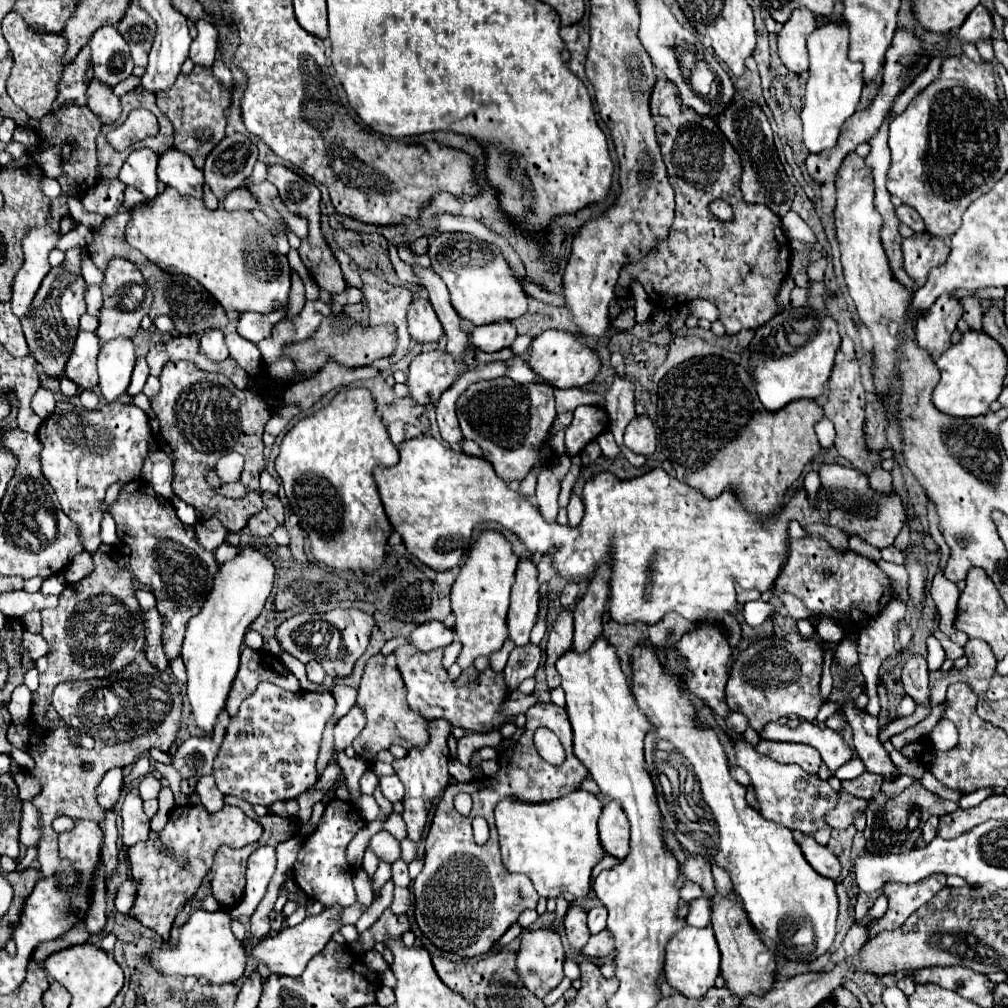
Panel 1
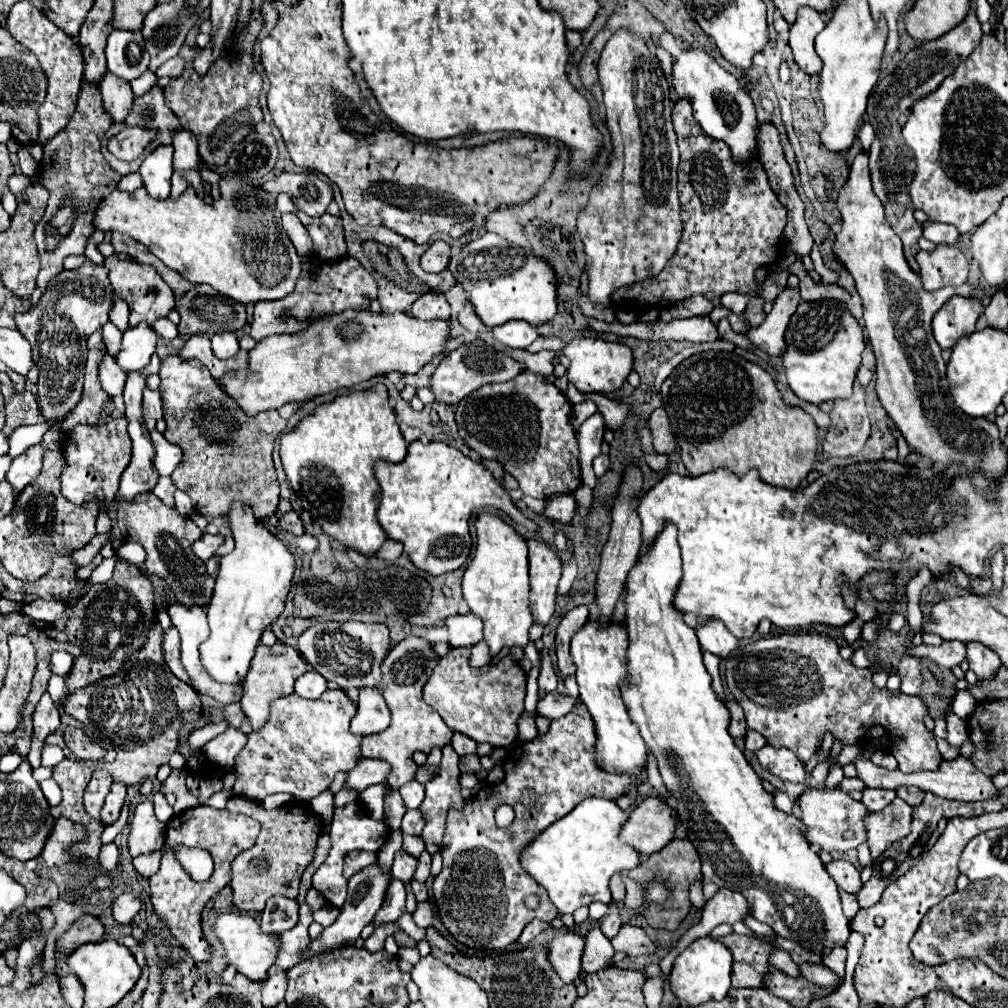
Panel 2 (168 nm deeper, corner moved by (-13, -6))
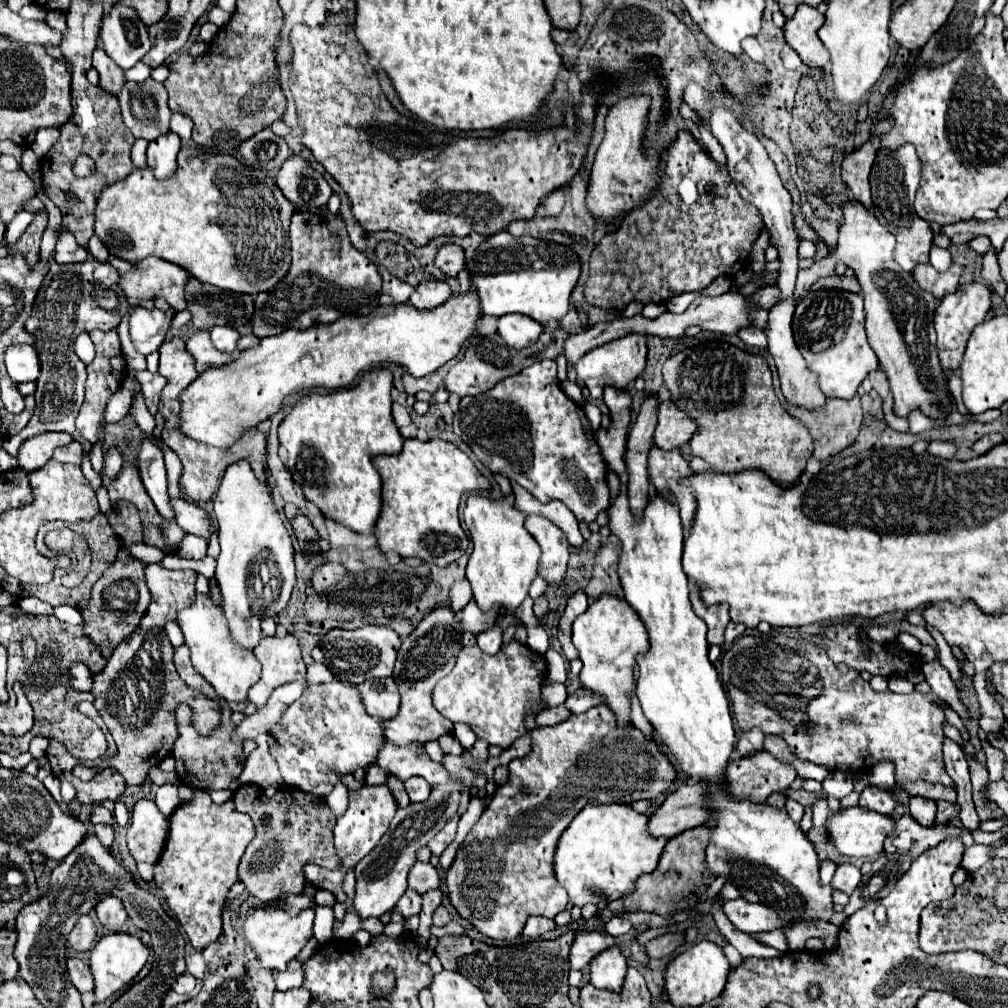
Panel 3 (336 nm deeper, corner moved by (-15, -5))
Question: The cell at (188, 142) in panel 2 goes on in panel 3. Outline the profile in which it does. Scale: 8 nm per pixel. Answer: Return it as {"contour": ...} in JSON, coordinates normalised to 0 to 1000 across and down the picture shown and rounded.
{"contour":[[[172,112],[172,116],[170,116],[170,130],[176,132],[182,140],[188,140],[189,132],[191,132],[191,120],[188,116],[184,116],[184,114]]]}

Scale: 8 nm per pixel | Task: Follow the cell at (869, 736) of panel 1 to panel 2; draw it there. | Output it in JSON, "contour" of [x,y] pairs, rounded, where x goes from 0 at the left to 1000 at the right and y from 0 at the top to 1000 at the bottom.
{"contour":[[[892,782],[890,790],[896,792],[902,800],[912,800],[916,796],[916,786],[912,782]]]}

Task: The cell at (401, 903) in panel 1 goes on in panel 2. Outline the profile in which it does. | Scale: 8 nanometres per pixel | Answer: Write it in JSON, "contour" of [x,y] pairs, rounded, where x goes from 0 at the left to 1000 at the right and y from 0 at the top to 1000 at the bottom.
{"contour":[[[426,895],[414,897],[414,903],[412,903],[412,907],[410,907],[410,913],[412,913],[414,919],[426,921],[426,919],[430,917],[430,901],[428,901],[428,897],[426,897]]]}

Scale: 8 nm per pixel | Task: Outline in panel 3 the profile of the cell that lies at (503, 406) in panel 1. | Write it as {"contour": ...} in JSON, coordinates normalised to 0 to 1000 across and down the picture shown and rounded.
{"contour":[[[547,356],[521,364],[517,370],[495,378],[487,388],[471,394],[459,394],[455,408],[449,414],[451,432],[467,443],[467,447],[483,465],[515,479],[537,499],[545,499],[547,495],[559,497],[574,517],[586,519],[594,507],[604,503],[604,485],[600,475],[600,455],[594,447],[590,432],[584,430],[582,424],[584,418],[580,416],[578,406],[557,388],[553,380],[553,360]]]}

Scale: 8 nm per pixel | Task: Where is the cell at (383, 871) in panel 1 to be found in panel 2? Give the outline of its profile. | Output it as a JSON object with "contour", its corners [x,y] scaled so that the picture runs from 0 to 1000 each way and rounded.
{"contour":[[[388,873],[386,877],[386,889],[382,891],[382,897],[372,909],[374,917],[380,915],[392,915],[402,905],[402,877],[398,873]]]}

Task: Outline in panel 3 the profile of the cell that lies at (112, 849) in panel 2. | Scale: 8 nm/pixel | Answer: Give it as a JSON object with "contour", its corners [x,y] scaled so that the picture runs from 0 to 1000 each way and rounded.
{"contour":[[[94,818],[92,822],[94,822],[96,832],[98,832],[106,842],[108,842],[110,836],[112,836],[112,822],[110,822],[110,820],[104,820],[104,818]]]}

